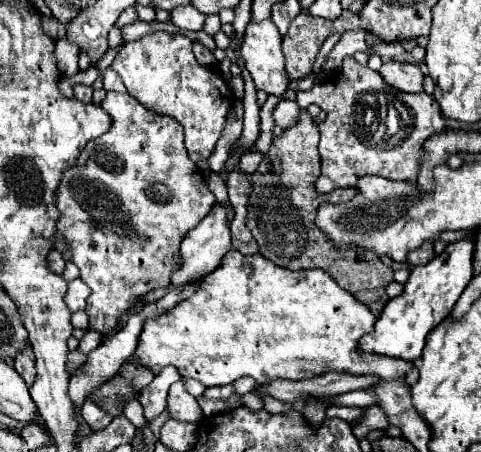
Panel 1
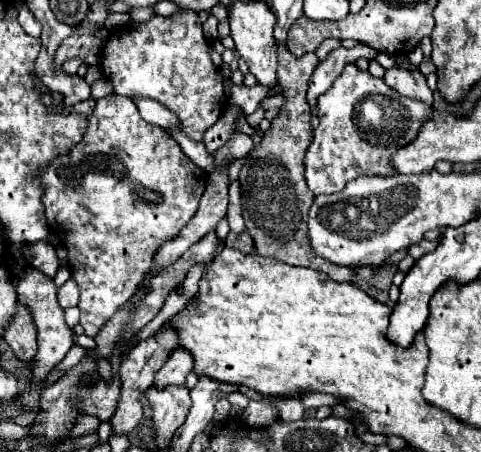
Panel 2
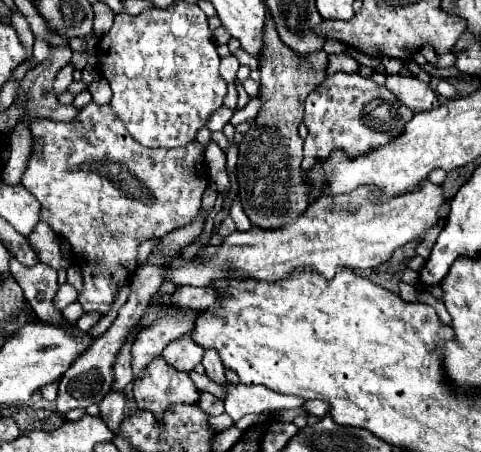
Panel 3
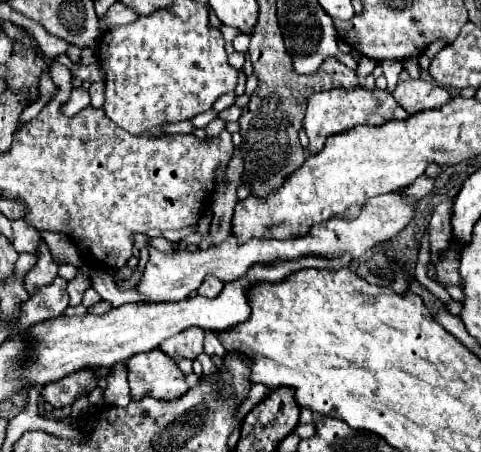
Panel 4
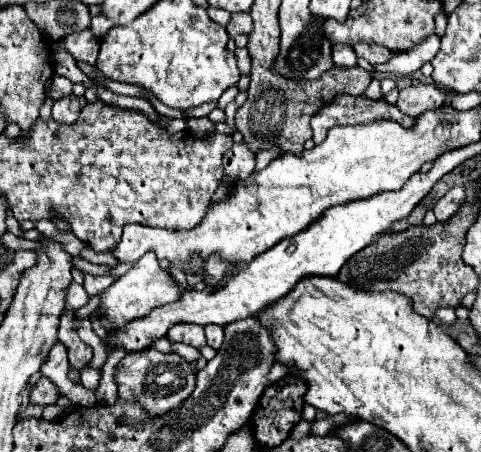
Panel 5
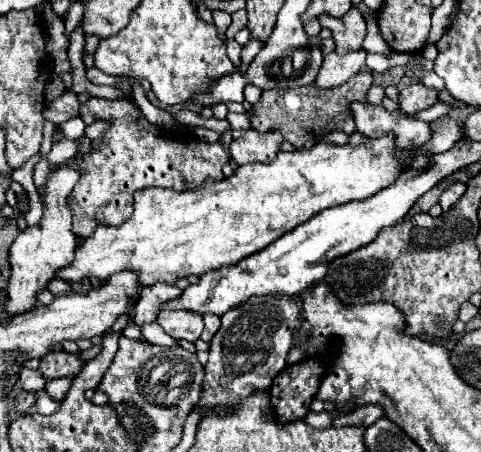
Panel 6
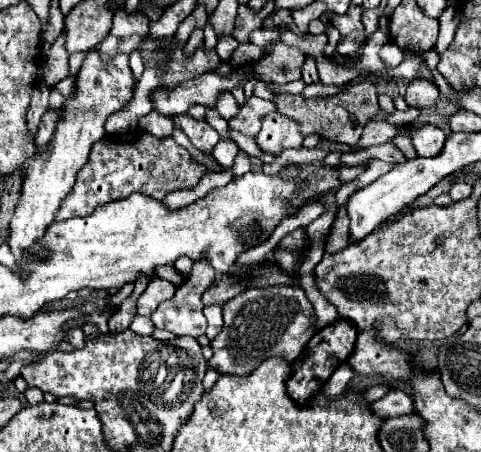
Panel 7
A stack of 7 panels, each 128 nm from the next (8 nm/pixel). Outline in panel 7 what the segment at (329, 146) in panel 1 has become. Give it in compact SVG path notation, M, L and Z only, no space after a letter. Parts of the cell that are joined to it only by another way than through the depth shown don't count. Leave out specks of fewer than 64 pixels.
M422 126L422 128L410 128L410 136L412 136L412 144L416 148L418 156L426 156L432 158L436 154L440 154L440 148L444 148L446 142L446 134L438 128L438 126Z

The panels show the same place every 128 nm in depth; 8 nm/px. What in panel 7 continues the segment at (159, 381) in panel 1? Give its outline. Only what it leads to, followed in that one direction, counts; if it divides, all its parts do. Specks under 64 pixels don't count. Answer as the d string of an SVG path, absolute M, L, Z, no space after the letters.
M208 258L196 260L192 266L190 276L186 278L186 282L176 290L176 294L170 300L162 302L156 308L156 312L150 316L152 322L154 322L154 326L156 328L164 328L164 330L168 330L168 332L172 332L176 336L184 336L184 334L186 336L194 336L194 338L202 336L206 332L206 316L202 314L202 308L204 306L200 302L200 296L202 296L204 288L208 288L214 280L216 280L216 270L208 262Z

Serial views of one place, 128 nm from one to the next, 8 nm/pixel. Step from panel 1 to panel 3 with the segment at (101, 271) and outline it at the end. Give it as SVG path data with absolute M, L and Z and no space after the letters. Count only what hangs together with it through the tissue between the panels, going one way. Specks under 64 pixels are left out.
M90 102L88 106L84 106L78 116L70 122L52 122L52 120L34 120L30 124L30 132L32 132L32 138L34 138L34 146L32 146L32 152L28 156L28 164L26 164L26 170L22 174L22 186L36 196L36 200L40 202L40 222L48 224L62 240L66 240L70 246L72 246L72 252L76 254L76 260L78 266L82 268L82 274L84 274L84 288L78 296L78 302L82 304L82 308L86 312L94 310L94 312L100 312L100 314L106 314L114 300L114 294L118 290L118 284L124 284L126 280L130 280L136 272L136 248L140 242L144 240L150 240L154 236L162 238L166 236L168 232L174 232L176 228L182 228L184 224L190 224L192 222L192 216L196 216L196 212L200 210L200 200L202 200L202 194L204 190L208 188L210 184L210 176L208 176L208 170L206 170L206 162L204 162L204 146L196 140L192 140L188 146L184 148L146 148L142 144L138 144L124 128L124 124L114 116L110 104L104 104L104 106L98 106L94 102Z

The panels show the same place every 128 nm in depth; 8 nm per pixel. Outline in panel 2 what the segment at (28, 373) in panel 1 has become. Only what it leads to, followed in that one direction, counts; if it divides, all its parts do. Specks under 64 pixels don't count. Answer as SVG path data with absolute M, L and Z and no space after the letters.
M16 302L16 316L10 320L8 328L4 328L4 340L14 350L16 358L28 362L36 354L36 324L32 324L32 314L24 304Z

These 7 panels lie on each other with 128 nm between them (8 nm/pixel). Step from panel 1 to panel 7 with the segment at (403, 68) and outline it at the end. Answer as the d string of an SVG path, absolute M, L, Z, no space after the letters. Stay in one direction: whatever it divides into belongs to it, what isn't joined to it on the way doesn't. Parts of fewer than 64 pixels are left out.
M416 78L408 84L404 98L412 108L430 108L430 106L436 106L438 96L440 96L438 86L432 80Z

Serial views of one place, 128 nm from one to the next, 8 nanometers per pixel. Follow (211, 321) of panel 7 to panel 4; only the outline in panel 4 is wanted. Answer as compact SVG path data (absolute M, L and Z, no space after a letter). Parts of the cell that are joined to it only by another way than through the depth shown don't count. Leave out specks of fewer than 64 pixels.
M206 332L206 340L204 340L204 352L208 354L208 356L212 356L212 354L216 354L216 356L222 356L226 350L224 350L224 346L220 344L220 336L218 336L218 332Z

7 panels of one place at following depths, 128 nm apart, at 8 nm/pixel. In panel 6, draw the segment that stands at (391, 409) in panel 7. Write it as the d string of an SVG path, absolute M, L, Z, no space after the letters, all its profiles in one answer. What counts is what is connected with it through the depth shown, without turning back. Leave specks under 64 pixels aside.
M366 404L366 406L358 406L356 410L352 410L350 414L346 416L340 416L334 420L334 426L350 426L350 424L364 424L364 426L370 426L374 424L378 418L386 416L384 408L380 404Z

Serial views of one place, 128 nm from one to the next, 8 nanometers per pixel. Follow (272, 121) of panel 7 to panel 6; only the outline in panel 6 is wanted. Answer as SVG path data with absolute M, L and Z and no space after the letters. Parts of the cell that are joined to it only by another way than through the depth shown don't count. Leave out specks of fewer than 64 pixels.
M244 132L238 140L232 142L230 154L236 160L236 164L248 164L248 162L268 162L274 160L280 152L284 138L278 132Z

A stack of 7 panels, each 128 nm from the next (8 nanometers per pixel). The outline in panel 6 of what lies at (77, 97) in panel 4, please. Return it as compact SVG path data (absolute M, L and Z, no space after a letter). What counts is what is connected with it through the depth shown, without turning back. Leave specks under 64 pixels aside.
M64 92L62 96L58 96L56 100L46 104L42 116L44 116L44 120L50 120L50 122L54 122L58 126L58 124L70 120L72 116L76 116L78 108L80 108L80 104L78 104L76 94Z

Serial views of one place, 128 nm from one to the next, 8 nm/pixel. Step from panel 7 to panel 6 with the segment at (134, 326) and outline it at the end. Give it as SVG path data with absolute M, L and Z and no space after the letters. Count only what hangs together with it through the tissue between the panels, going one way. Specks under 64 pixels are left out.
M150 322L150 324L142 324L140 326L140 332L142 336L152 342L152 344L158 344L158 346L176 346L176 340L172 336L168 336L156 322Z

